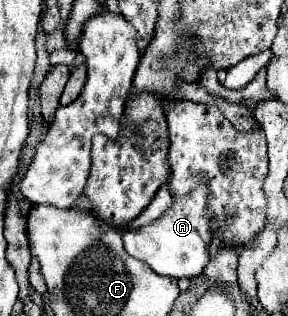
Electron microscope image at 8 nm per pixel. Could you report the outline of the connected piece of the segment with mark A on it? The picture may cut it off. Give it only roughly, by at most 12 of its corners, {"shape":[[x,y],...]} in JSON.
{"shape":[[206,184],[162,220],[124,230],[154,272],[196,278],[208,264]]}

